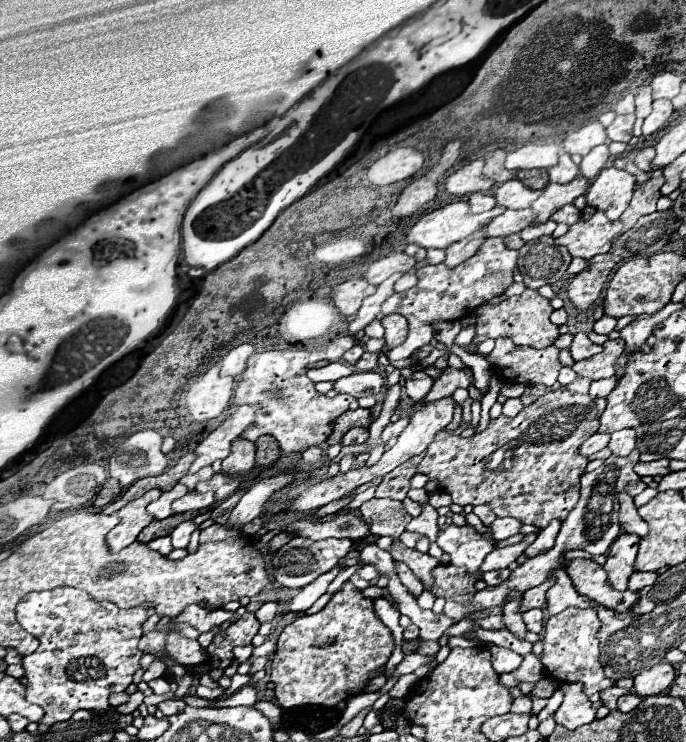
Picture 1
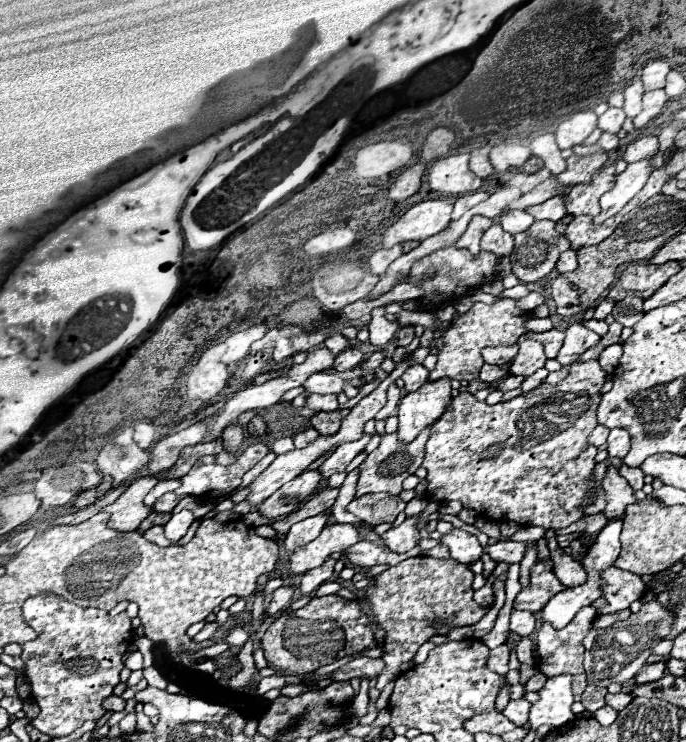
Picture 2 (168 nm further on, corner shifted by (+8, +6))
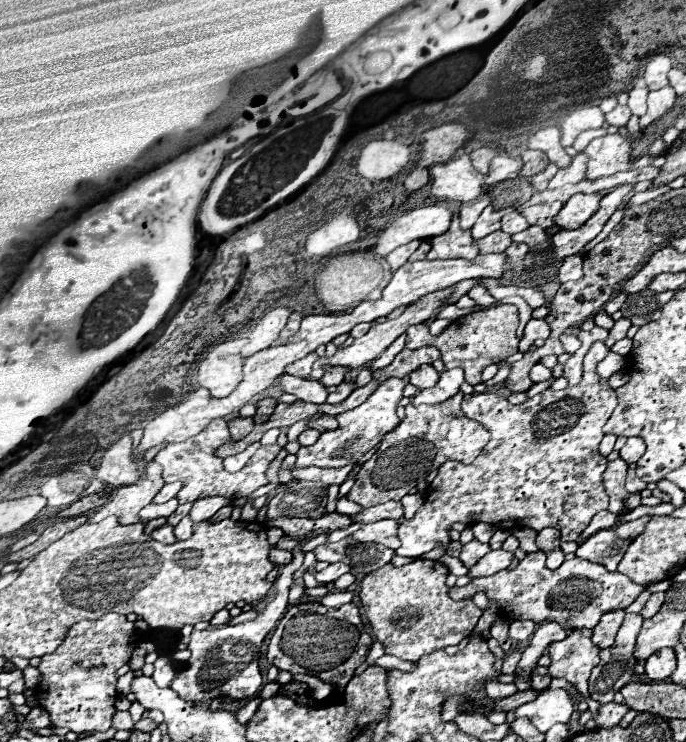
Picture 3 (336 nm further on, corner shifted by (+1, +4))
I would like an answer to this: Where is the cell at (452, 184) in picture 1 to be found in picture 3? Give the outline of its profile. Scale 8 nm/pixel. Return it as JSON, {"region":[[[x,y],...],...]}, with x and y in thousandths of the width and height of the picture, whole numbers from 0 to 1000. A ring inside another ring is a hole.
{"region":[[[682,208],[656,213],[647,221],[627,224],[630,261],[638,270],[662,272],[688,272],[703,261],[706,235],[694,232]]]}

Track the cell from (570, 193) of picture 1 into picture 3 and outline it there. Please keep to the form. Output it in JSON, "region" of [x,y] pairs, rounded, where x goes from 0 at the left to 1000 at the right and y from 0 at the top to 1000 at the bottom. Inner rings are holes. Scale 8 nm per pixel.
{"region":[[[883,181],[880,186],[863,189],[851,208],[857,210],[854,240],[872,243],[878,237],[892,237],[907,229],[918,229],[918,186],[904,181]]]}

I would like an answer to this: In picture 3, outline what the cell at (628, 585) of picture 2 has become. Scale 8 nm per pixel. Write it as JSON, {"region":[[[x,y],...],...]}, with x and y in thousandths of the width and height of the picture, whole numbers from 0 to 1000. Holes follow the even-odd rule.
{"region":[[[784,741],[770,747],[752,765],[729,768],[708,779],[691,779],[676,792],[656,792],[656,801],[671,809],[691,803],[697,795],[706,795],[714,809],[723,809],[741,836],[764,833],[787,841],[796,836],[822,838],[822,833],[834,833],[834,846],[866,846],[883,825],[915,819],[942,792],[915,782],[904,771],[886,771],[878,760],[845,752],[825,755],[816,765],[799,768],[796,747]]]}

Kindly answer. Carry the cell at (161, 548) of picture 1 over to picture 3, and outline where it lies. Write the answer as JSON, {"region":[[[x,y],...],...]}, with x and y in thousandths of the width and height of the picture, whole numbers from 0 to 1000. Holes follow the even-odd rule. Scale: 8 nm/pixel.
{"region":[[[242,706],[242,709],[230,712],[230,714],[224,714],[219,722],[222,722],[224,728],[230,728],[230,730],[239,730],[239,733],[254,733],[254,730],[257,730],[254,712],[251,712],[248,706]]]}

